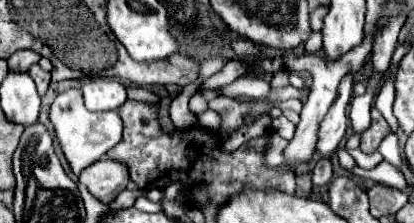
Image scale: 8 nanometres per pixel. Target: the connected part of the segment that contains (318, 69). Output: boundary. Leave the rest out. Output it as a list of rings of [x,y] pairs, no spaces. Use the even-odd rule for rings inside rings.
[[[365,35],[363,43],[361,43],[359,47],[351,49],[345,57],[339,57],[337,61],[325,61],[325,55],[323,55],[323,53],[317,53],[317,55],[299,55],[299,57],[283,57],[285,69],[295,69],[295,71],[303,69],[303,71],[309,71],[309,73],[313,75],[311,93],[309,93],[309,99],[305,101],[305,105],[303,105],[301,119],[299,119],[299,123],[297,123],[297,127],[295,127],[295,135],[293,135],[293,139],[289,141],[287,149],[283,151],[283,157],[287,159],[283,167],[293,167],[293,169],[295,169],[299,163],[305,163],[305,161],[313,159],[313,155],[315,155],[315,151],[317,151],[317,149],[315,149],[315,141],[317,141],[319,125],[321,125],[321,121],[323,121],[327,109],[331,107],[333,99],[337,97],[337,87],[339,87],[341,79],[343,79],[349,71],[355,73],[355,71],[363,65],[363,61],[365,61],[365,57],[369,55],[371,47],[373,47],[373,41],[371,41],[371,37]]]

